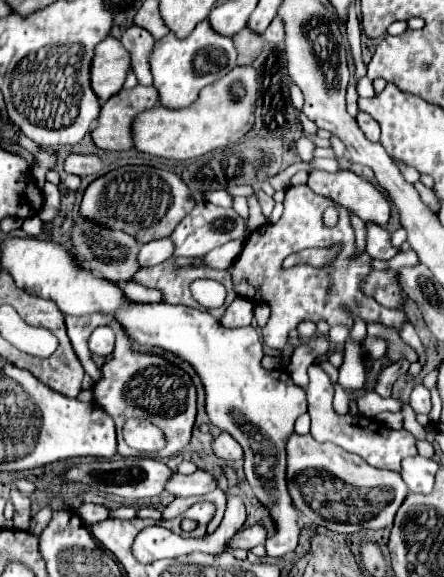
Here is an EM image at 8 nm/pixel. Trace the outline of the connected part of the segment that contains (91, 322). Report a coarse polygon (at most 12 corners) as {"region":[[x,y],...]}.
{"region":[[103,315],[65,316],[67,335],[85,371],[95,381],[101,371],[91,361],[87,339]]}

